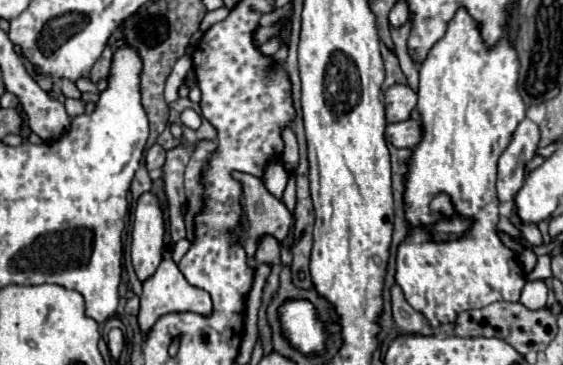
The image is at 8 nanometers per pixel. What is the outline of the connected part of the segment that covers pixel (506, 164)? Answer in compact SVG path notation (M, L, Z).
M523 119L515 129L509 147L501 153L497 163L497 199L499 203L513 201L521 189L525 165L533 159L539 143L539 125L531 119Z

